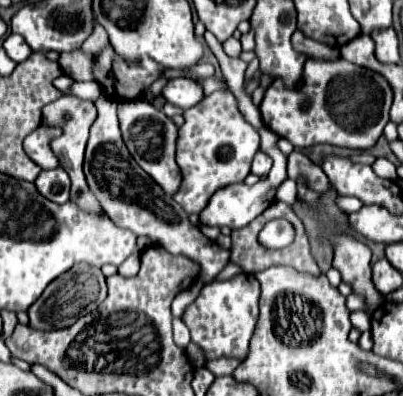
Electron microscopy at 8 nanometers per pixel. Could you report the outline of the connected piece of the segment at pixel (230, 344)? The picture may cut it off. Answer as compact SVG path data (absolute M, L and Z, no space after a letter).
M239 274L225 282L213 280L201 288L197 300L185 310L183 322L191 330L191 340L205 350L207 360L215 360L221 356L245 358L249 352L249 340L257 324L257 302L259 286L253 274Z

